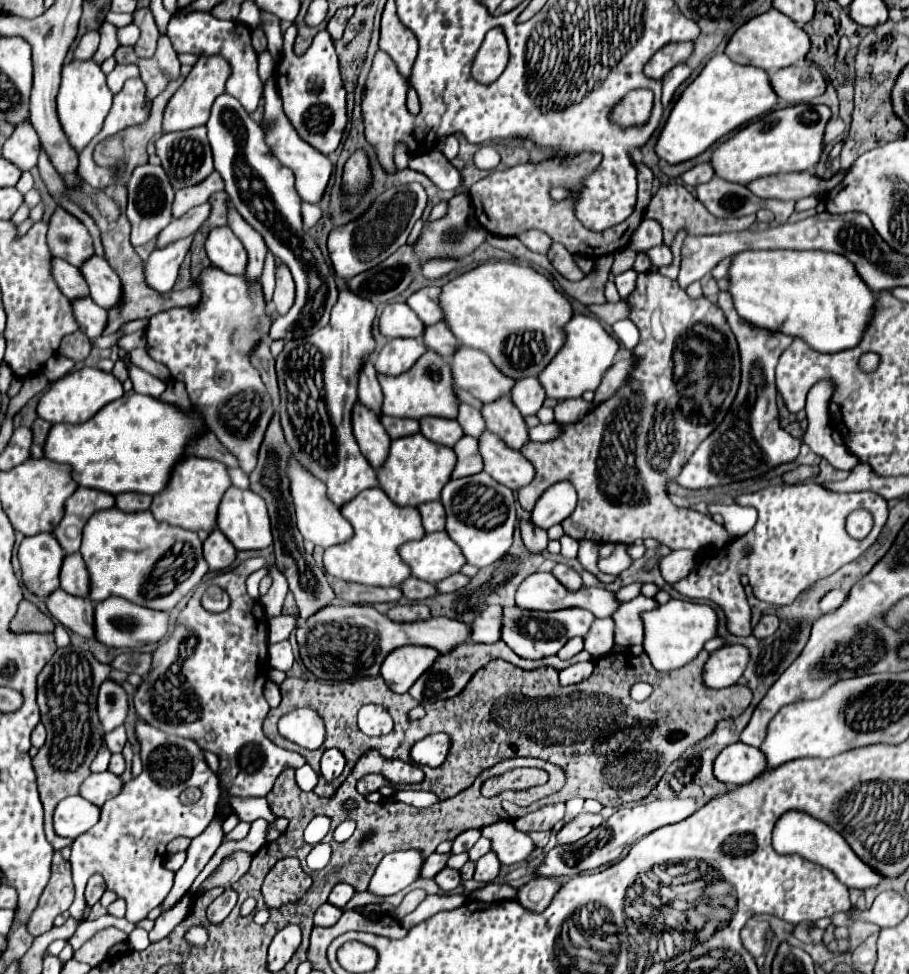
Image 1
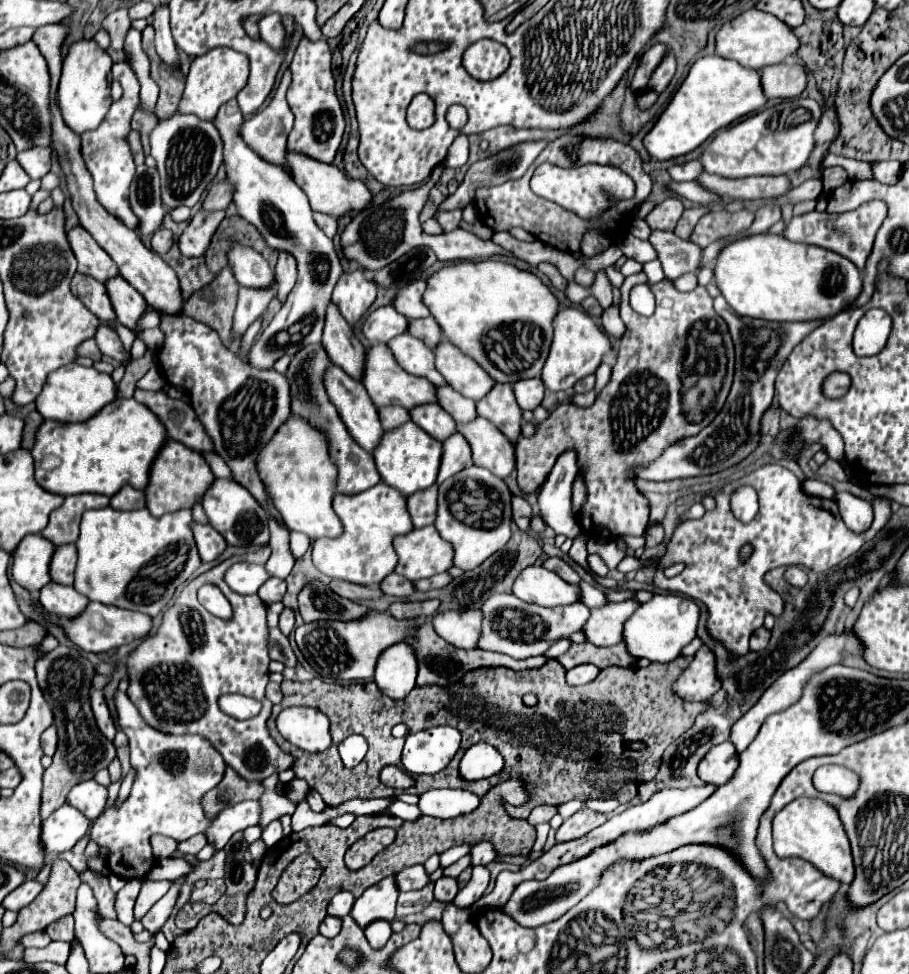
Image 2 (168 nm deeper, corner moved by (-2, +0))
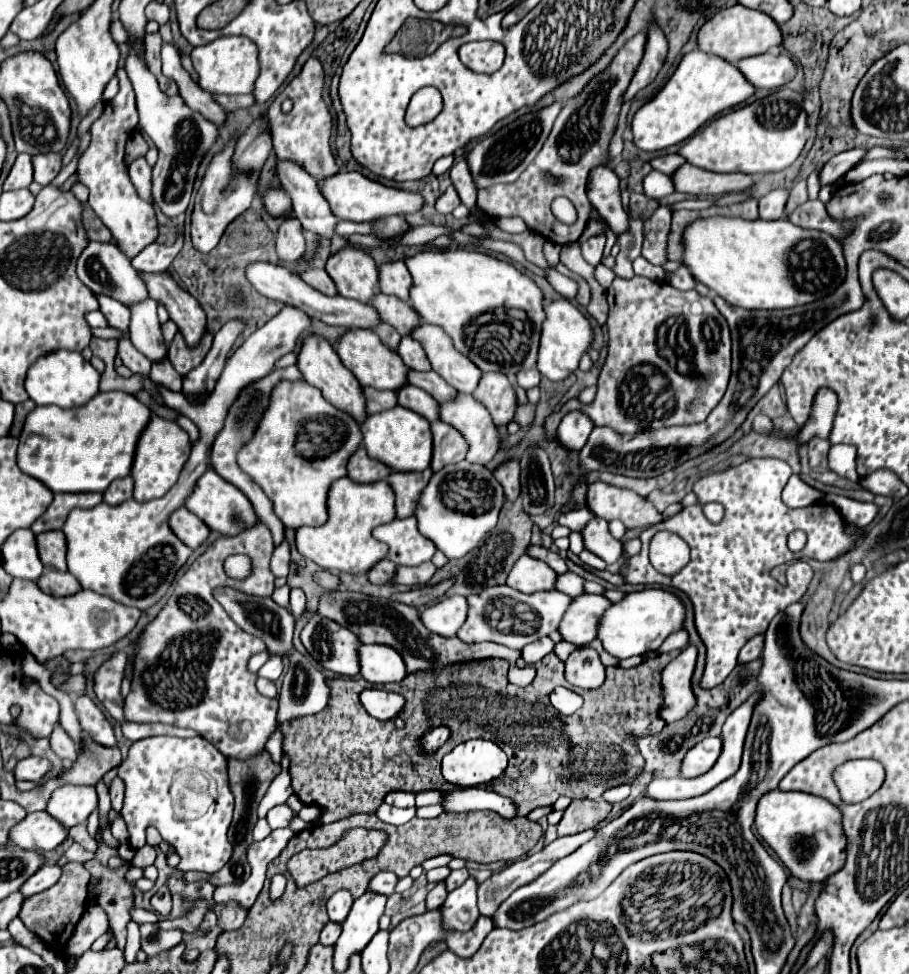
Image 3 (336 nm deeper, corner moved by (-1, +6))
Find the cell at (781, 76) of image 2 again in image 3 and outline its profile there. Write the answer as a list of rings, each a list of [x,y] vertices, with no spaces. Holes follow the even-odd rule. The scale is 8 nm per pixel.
[[[755,55],[737,63],[739,71],[753,83],[757,89],[779,89],[793,81],[797,73],[797,65],[789,55]]]

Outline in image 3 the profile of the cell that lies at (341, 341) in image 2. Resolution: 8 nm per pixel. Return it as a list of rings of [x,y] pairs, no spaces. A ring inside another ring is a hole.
[[[307,269],[307,271],[301,273],[301,279],[303,279],[307,285],[311,285],[313,289],[317,289],[319,293],[323,293],[323,295],[329,295],[329,297],[337,295],[335,283],[331,281],[331,277],[327,275],[325,269]]]

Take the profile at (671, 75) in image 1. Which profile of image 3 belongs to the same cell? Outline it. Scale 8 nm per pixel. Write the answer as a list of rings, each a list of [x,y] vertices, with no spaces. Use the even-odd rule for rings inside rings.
[[[651,25],[649,27],[649,35],[647,35],[647,49],[645,49],[645,55],[643,55],[643,61],[627,89],[627,95],[625,95],[625,101],[633,99],[633,95],[647,87],[655,77],[657,73],[661,71],[663,63],[667,59],[667,39],[663,35],[663,31],[657,27],[657,25]]]

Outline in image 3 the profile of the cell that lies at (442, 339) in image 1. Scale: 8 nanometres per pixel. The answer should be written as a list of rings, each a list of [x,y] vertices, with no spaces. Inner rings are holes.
[[[377,291],[371,305],[375,305],[375,309],[379,309],[381,319],[393,325],[401,335],[411,335],[413,329],[417,329],[421,323],[419,313],[415,313],[415,309],[409,303],[399,301],[397,297],[383,295]]]

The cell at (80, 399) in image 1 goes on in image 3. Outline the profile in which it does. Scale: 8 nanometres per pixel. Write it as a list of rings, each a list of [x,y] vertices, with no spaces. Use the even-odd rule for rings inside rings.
[[[59,351],[49,353],[47,357],[41,357],[33,367],[31,373],[27,373],[27,393],[37,405],[57,405],[61,409],[73,409],[89,403],[99,393],[99,371],[81,357],[81,353],[71,351]]]

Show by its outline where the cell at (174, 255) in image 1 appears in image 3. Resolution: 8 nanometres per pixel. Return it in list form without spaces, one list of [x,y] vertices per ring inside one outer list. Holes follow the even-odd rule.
[[[229,143],[221,153],[217,153],[213,157],[213,161],[203,177],[201,189],[195,197],[195,209],[193,209],[193,219],[191,219],[191,241],[193,241],[193,247],[201,253],[209,253],[219,243],[225,227],[237,215],[241,215],[245,209],[249,209],[253,197],[257,195],[257,185],[249,181],[249,173],[241,173],[231,167],[233,145],[235,143]]]

